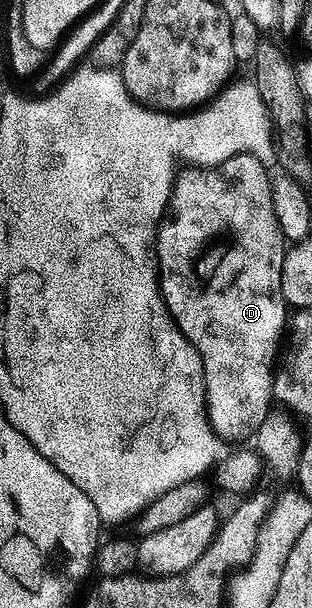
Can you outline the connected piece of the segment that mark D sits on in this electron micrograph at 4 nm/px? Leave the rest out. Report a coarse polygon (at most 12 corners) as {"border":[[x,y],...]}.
{"border":[[268,164],[176,174],[159,290],[207,419],[273,409],[285,240]]}

